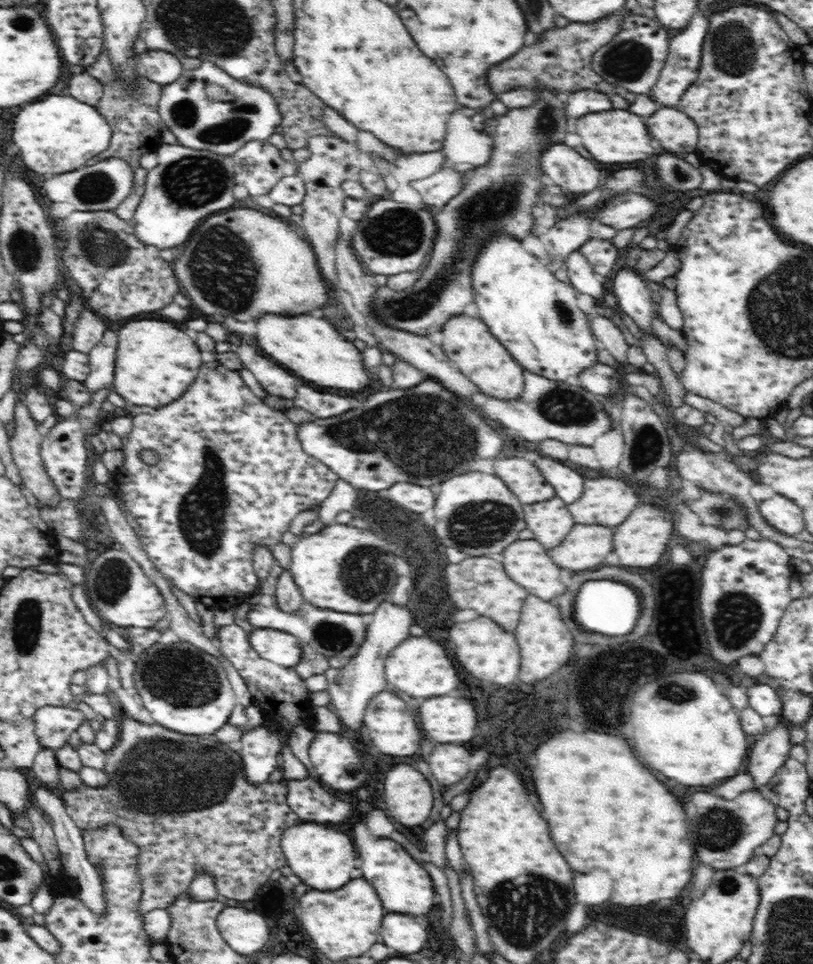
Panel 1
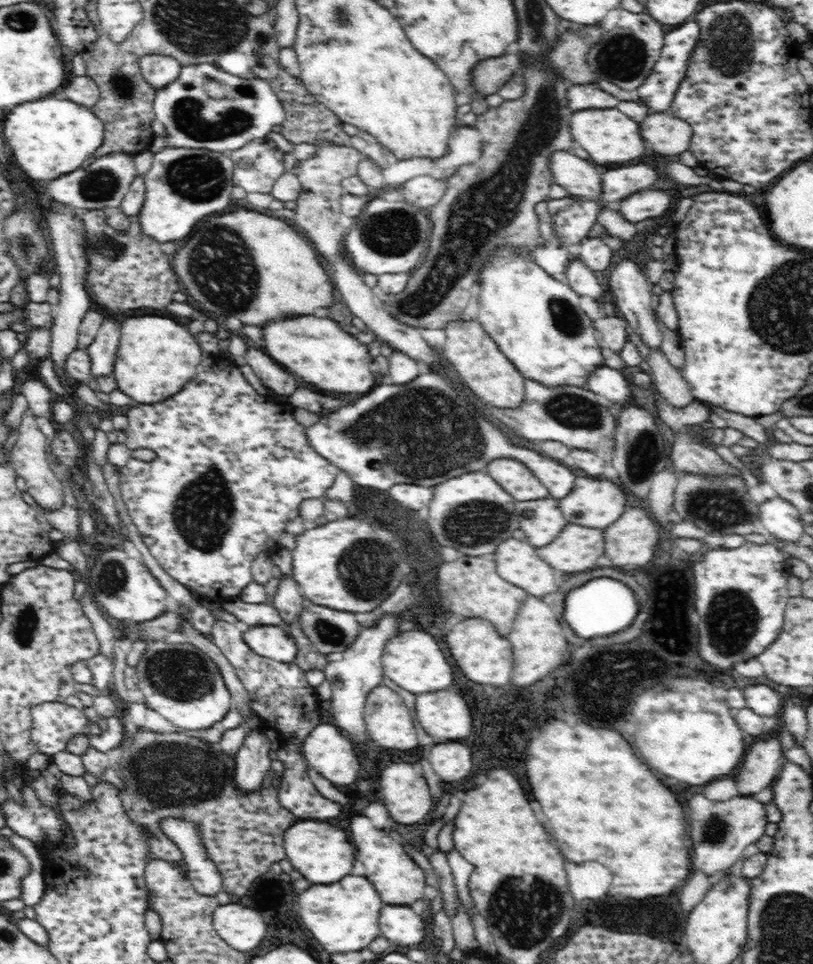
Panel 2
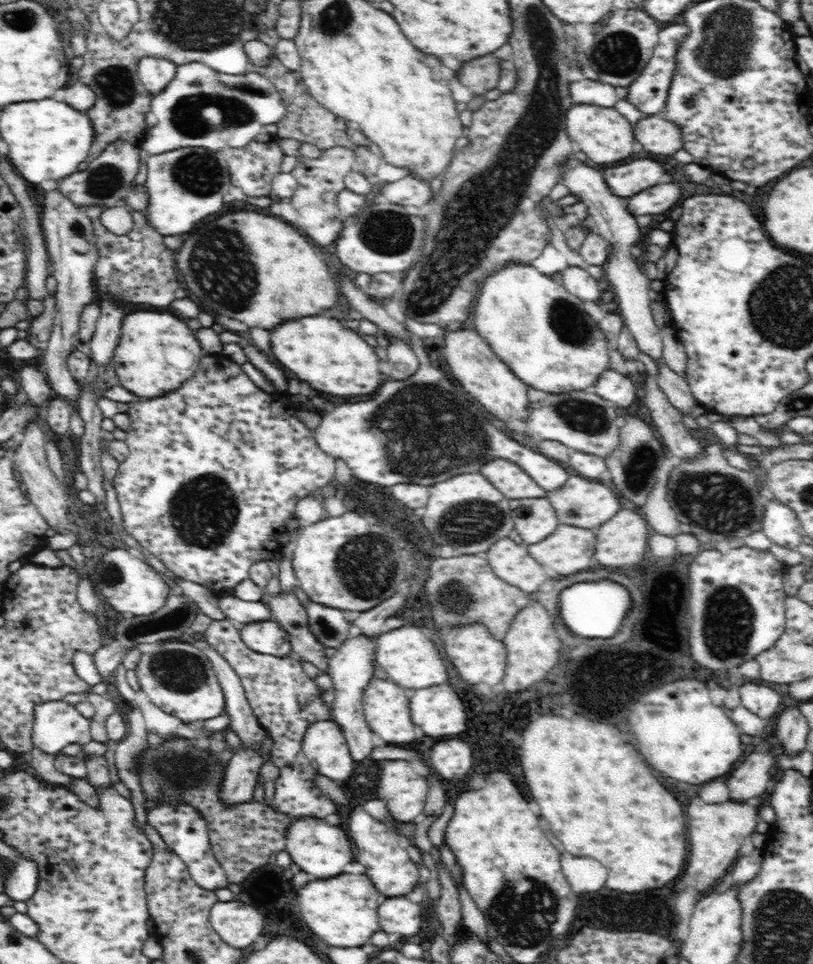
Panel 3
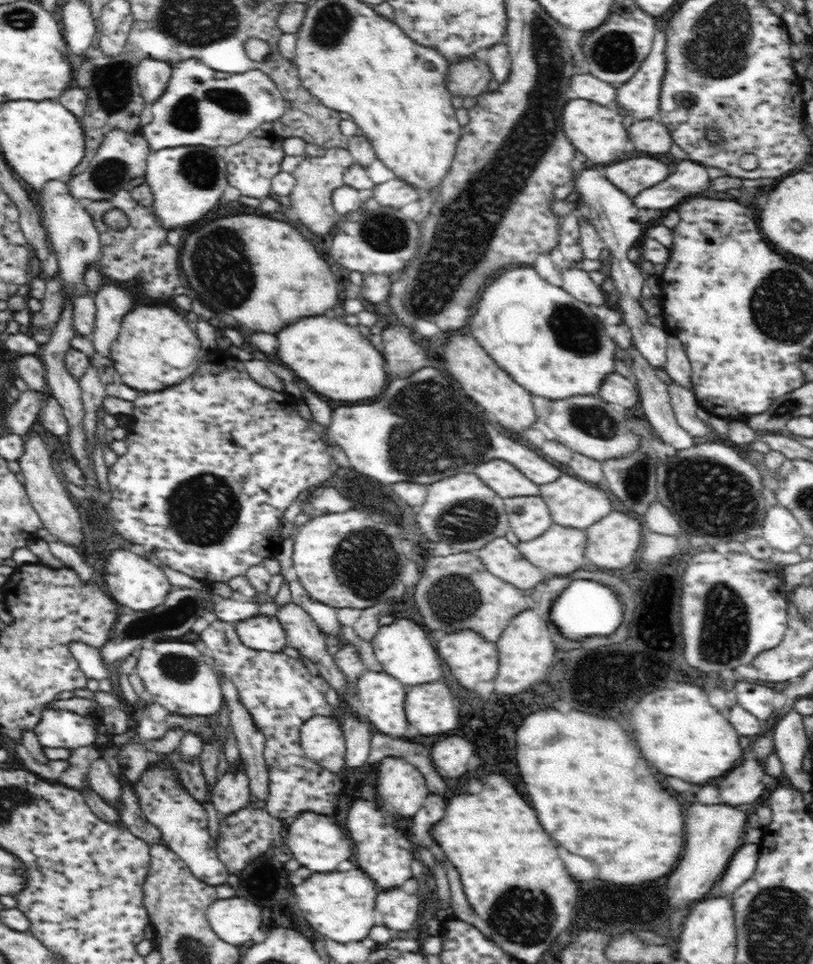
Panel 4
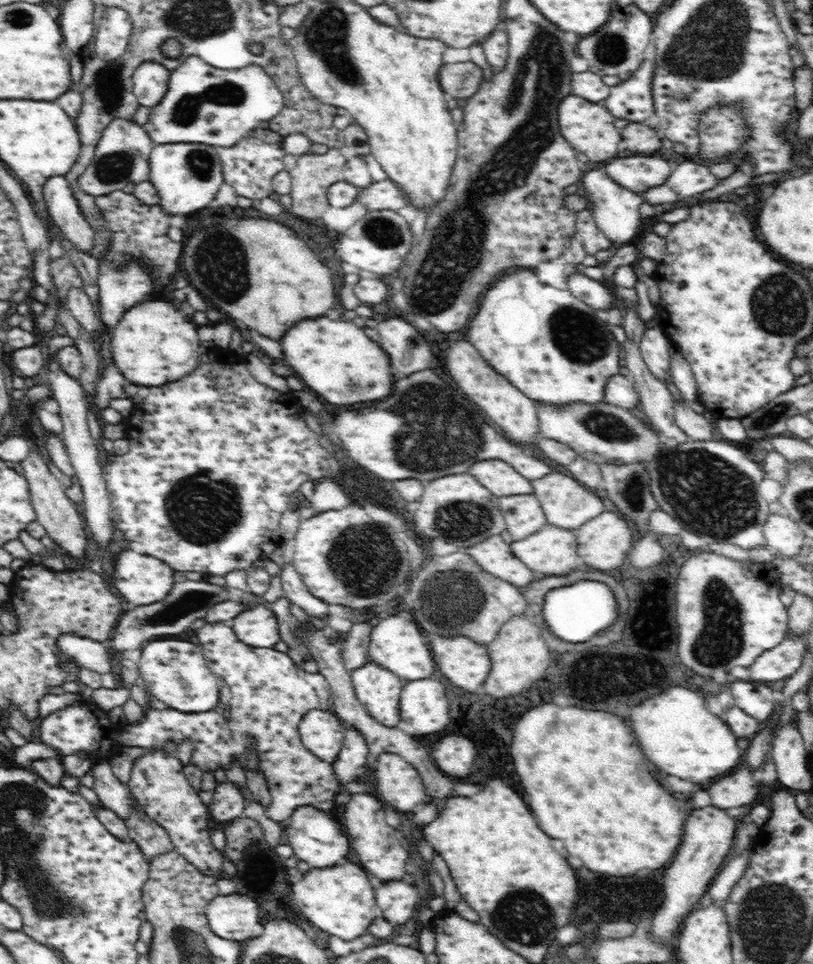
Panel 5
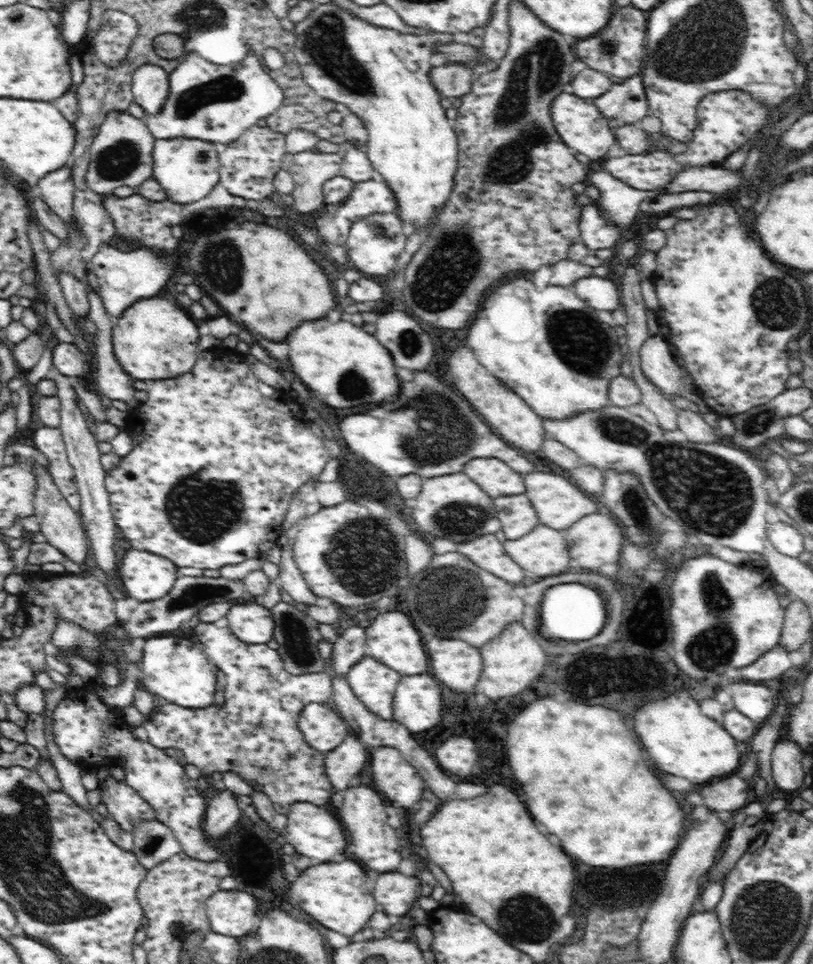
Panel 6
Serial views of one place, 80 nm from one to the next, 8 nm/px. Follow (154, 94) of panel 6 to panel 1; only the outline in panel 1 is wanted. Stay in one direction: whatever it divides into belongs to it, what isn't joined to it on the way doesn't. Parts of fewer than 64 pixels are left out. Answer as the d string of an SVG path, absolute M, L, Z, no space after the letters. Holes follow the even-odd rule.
M146 52L138 57L141 73L161 86L176 82L184 71L182 64L175 55L168 52Z

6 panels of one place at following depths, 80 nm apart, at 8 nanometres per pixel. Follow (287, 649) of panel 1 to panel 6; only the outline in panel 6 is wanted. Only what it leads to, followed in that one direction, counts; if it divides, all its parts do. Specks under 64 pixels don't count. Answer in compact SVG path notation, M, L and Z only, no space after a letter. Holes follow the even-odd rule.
M256 602L231 603L225 616L230 630L242 641L266 644L272 640L275 622L271 610Z

